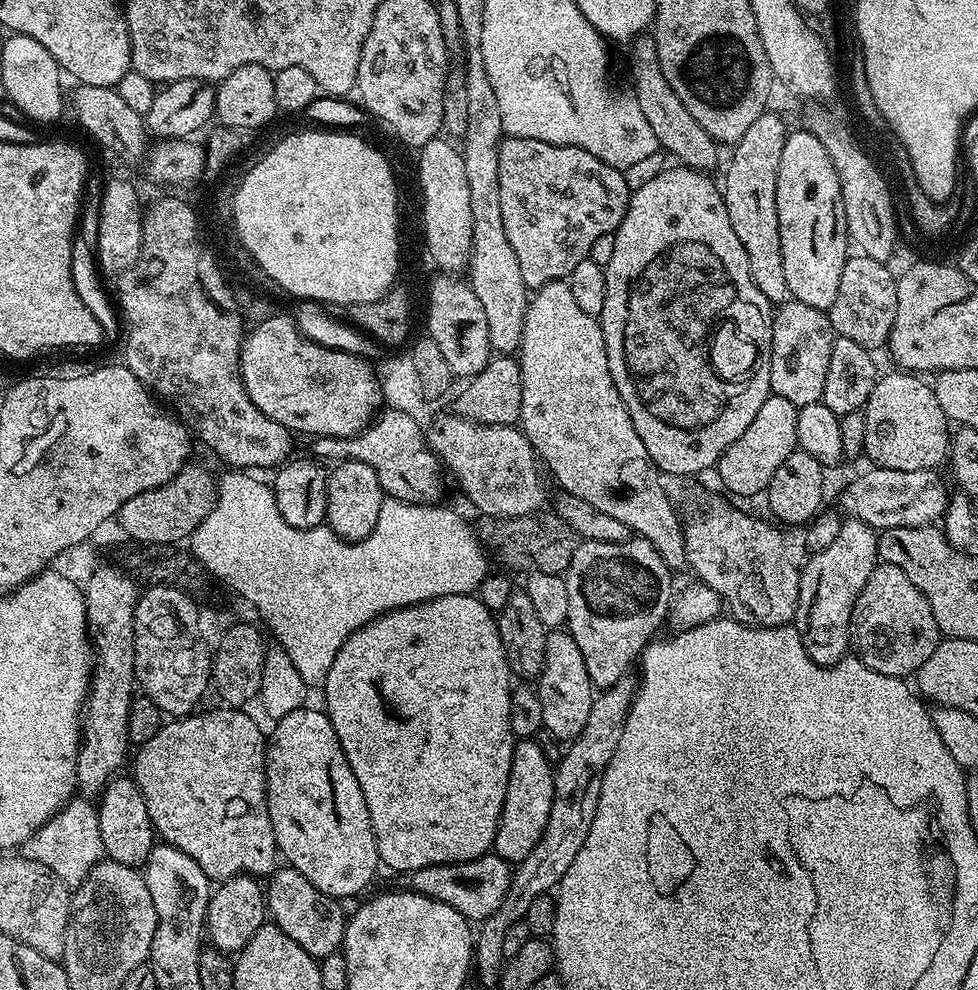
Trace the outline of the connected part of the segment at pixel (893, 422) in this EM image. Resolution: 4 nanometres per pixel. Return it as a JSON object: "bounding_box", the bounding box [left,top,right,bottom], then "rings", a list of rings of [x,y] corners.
{"bounding_box":[862,370,950,470],"rings":[[[892,370],[877,379],[870,398],[862,409],[866,422],[866,442],[863,455],[872,459],[871,463],[877,468],[890,470],[933,470],[939,469],[945,463],[948,455],[950,439],[950,421],[944,415],[942,406],[938,406],[938,398],[932,392],[932,384],[923,384],[919,375],[903,370]]]}

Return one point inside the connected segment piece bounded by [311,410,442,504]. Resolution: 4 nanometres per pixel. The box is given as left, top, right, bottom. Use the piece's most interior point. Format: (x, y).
(392, 444)

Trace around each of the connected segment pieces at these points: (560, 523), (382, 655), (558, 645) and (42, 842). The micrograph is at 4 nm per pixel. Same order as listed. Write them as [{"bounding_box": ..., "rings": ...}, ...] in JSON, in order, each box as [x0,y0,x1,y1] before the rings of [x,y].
[{"bounding_box":[476,510,582,573],"rings":[[[550,510],[510,519],[483,517],[479,522],[476,530],[481,545],[504,565],[522,572],[541,569],[544,573],[563,573],[569,566],[574,550],[582,543],[579,534]]]},{"bounding_box":[322,594,514,874],"rings":[[[472,594],[439,596],[433,600],[426,600],[423,604],[398,608],[372,620],[357,632],[352,632],[350,638],[346,638],[346,642],[338,650],[326,674],[322,687],[326,694],[327,714],[338,734],[338,742],[350,762],[350,770],[354,770],[354,778],[358,778],[358,786],[366,798],[380,863],[385,869],[388,867],[396,872],[411,874],[414,870],[431,864],[457,864],[485,855],[495,845],[514,747],[514,737],[508,729],[514,673],[508,666],[496,622],[494,612]]]},{"bounding_box":[535,630,594,742],"rings":[[[566,630],[548,632],[544,671],[538,677],[535,690],[542,702],[542,728],[545,733],[548,731],[554,739],[564,740],[563,742],[571,742],[575,740],[578,734],[582,734],[582,726],[586,726],[586,718],[590,718],[590,706],[594,699],[594,689],[586,674],[586,664],[582,662],[578,642],[574,642],[574,638]]]},{"bounding_box":[26,798,105,890],"rings":[[[73,798],[56,815],[28,839],[26,856],[39,862],[69,889],[75,890],[90,874],[94,865],[105,859],[100,833],[100,813],[97,805],[88,798]]]}]

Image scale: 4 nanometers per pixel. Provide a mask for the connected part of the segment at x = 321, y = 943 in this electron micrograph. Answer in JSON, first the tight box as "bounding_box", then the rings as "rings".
{"bounding_box":[266,866,346,958],"rings":[[[290,866],[277,867],[266,880],[266,912],[271,923],[284,931],[306,954],[321,958],[341,951],[344,943],[346,912],[340,909],[339,899],[322,894],[314,882],[310,882],[298,870]]]}

